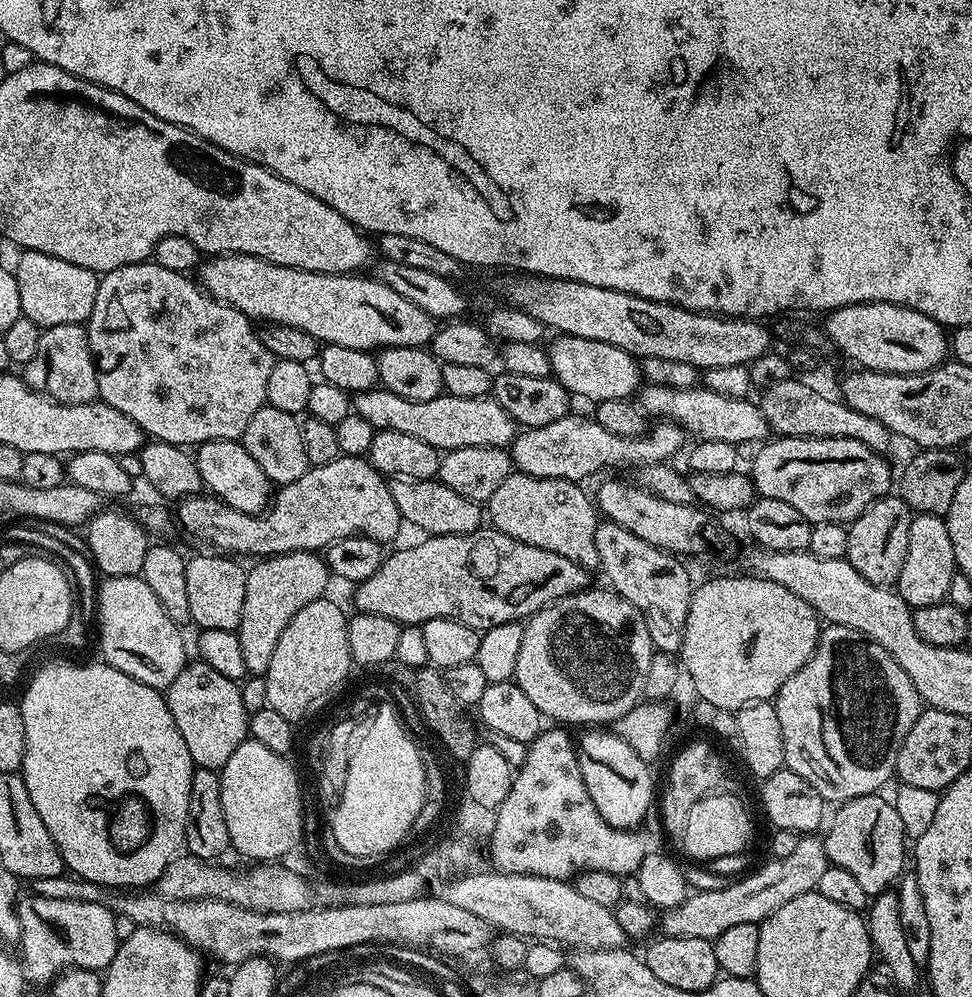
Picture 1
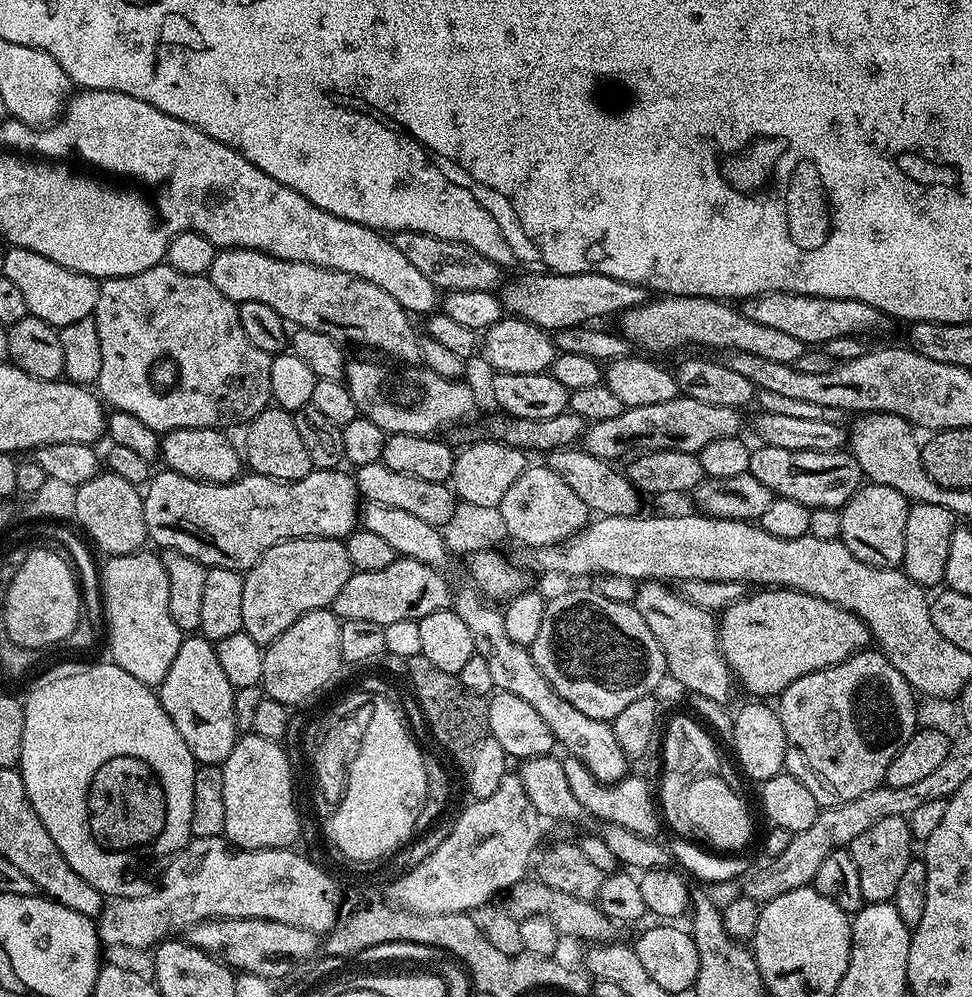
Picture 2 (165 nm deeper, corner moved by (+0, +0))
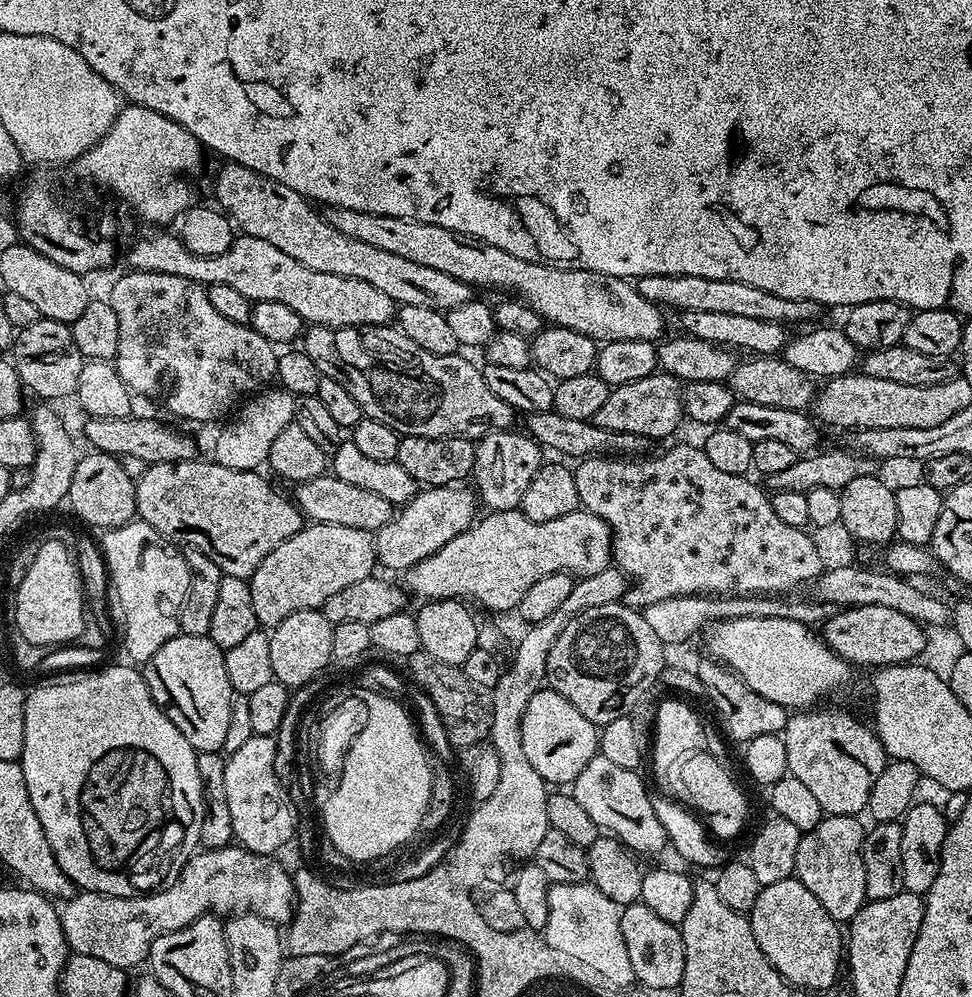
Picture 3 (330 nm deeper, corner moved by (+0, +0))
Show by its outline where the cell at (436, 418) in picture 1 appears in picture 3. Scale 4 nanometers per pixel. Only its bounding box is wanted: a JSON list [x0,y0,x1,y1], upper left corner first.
[592,370,685,442]

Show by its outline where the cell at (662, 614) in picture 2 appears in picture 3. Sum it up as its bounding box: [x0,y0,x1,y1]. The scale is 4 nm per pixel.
[694,658,789,742]

